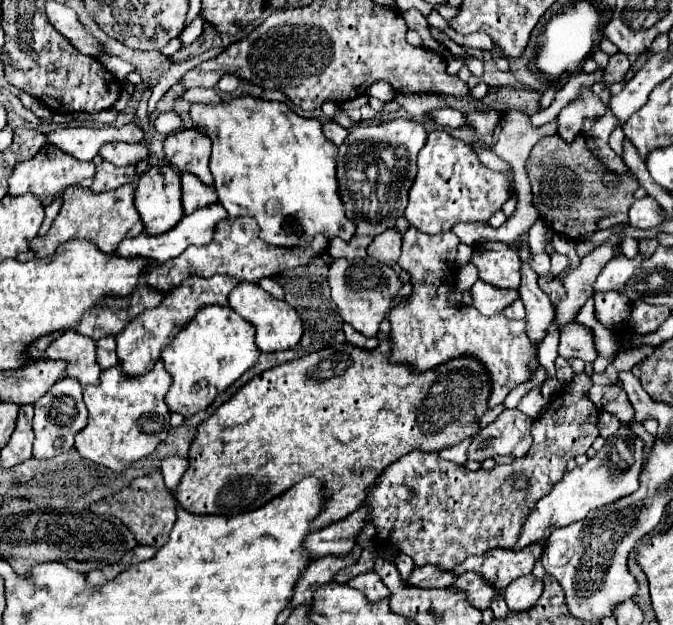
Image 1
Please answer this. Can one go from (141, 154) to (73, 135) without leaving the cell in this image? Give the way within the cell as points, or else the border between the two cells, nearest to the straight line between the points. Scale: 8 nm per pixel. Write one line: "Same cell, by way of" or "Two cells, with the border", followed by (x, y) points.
Two cells, with the border (99, 154), (100, 150), (103, 149), (103, 147), (105, 145), (108, 145), (109, 143), (136, 143), (144, 141)

